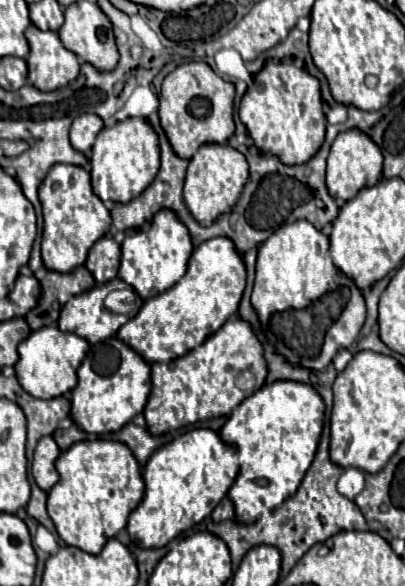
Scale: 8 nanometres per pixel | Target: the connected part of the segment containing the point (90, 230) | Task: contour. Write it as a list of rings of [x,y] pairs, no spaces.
[[[54,165],[42,187],[38,189],[42,203],[44,229],[42,229],[42,261],[48,271],[70,273],[74,267],[84,265],[90,247],[106,235],[110,227],[110,213],[104,203],[92,193],[90,173],[74,165]]]

